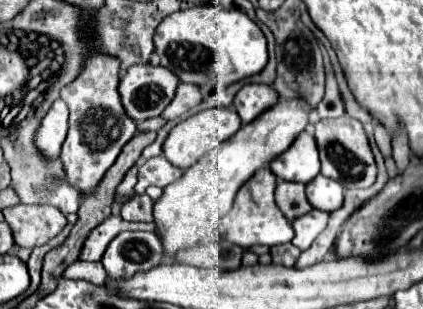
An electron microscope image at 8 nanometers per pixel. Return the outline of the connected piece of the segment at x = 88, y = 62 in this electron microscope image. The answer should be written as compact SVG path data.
M85 54L85 66L81 66L79 78L61 88L61 100L69 106L69 134L61 150L61 162L67 182L81 192L81 196L93 194L105 172L117 160L121 148L137 134L137 124L125 114L119 98L119 70L121 62L109 58L109 54Z

